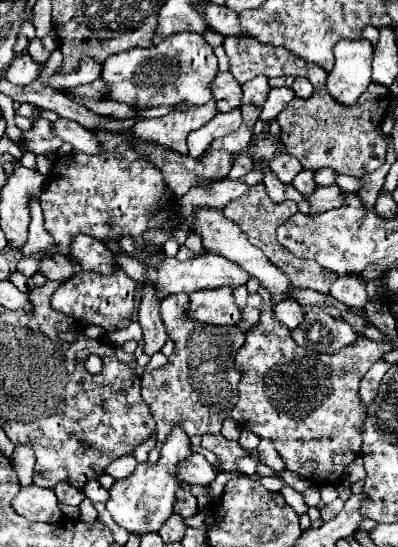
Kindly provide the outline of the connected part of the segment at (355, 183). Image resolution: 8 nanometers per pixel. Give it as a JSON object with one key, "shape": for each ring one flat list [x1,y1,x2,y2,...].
{"shape":[[336,176,336,180,334,180,334,184,338,186,338,188,342,188,342,190,354,190,354,192,358,192,360,190,360,178,352,178,352,176]]}

